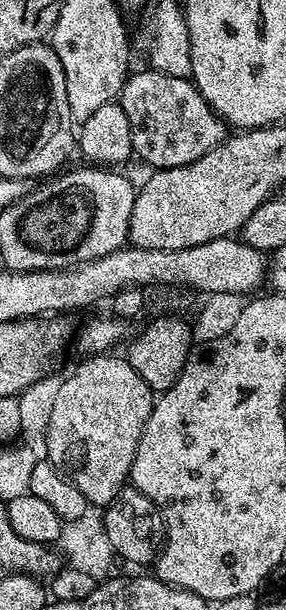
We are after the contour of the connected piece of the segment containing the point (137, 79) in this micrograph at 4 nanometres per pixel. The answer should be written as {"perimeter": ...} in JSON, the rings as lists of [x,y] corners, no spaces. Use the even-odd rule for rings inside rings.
{"perimeter":[[[153,69],[145,70],[135,70],[127,78],[120,96],[132,129],[135,156],[139,155],[150,169],[179,167],[200,161],[204,153],[226,142],[227,124],[210,108],[206,98],[189,78],[181,79]]]}

